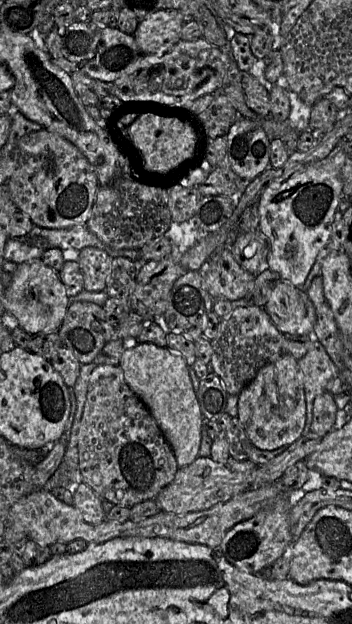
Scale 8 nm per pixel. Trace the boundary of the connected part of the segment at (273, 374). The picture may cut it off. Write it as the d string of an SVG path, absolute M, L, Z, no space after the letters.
M289 353L264 365L239 394L238 416L253 446L275 450L290 446L303 436L306 398L298 360Z

